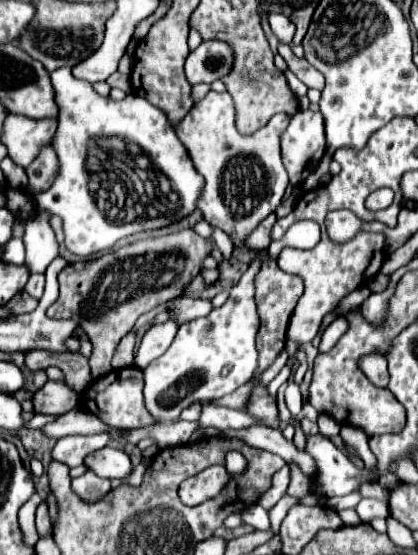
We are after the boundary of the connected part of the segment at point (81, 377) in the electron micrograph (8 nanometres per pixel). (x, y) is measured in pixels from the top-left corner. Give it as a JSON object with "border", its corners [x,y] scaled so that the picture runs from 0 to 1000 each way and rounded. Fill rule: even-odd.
{"border":[[[79,631],[60,641],[60,661],[74,665],[108,663],[112,659],[136,659],[151,667],[160,692],[179,706],[199,706],[203,695],[218,692],[218,667],[213,667],[213,645],[203,645],[194,634],[117,634],[117,631]]]}

